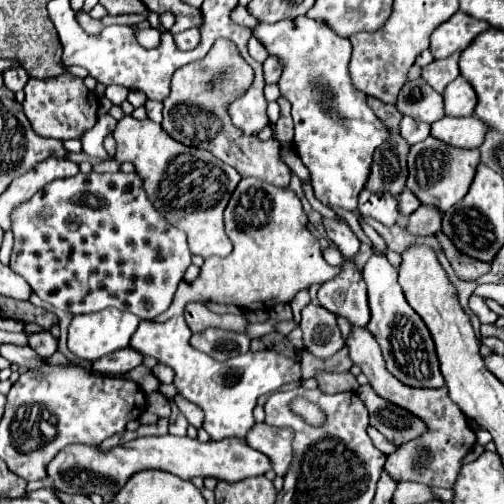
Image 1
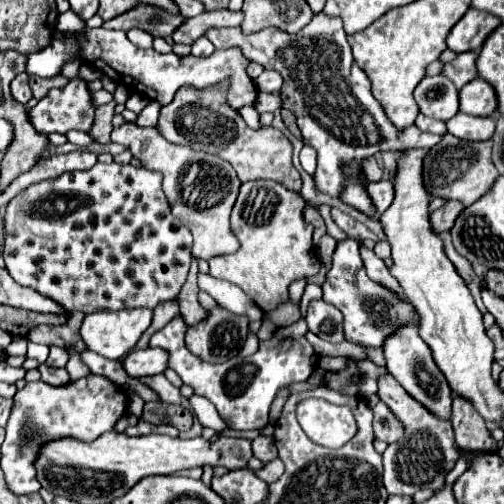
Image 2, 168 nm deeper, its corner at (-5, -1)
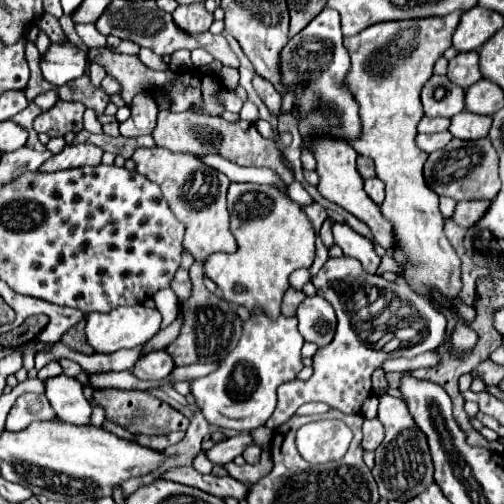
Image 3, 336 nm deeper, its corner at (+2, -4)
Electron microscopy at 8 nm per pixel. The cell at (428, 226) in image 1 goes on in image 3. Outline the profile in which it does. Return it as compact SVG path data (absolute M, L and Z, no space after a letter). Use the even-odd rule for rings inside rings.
M486 200L458 202L452 220L454 220L458 226L470 228L472 224L476 224L476 220L480 220L480 216L484 216L484 212L488 210L488 204L492 204L492 202L486 202Z

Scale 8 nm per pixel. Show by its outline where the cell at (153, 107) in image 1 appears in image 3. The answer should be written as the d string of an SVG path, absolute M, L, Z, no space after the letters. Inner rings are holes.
M138 94L132 100L130 110L132 110L132 116L120 124L122 136L132 138L132 136L140 136L140 134L150 134L156 128L158 106L150 94Z

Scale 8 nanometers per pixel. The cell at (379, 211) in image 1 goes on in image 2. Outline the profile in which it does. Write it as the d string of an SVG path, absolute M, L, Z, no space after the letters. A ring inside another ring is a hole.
M377 181L377 183L367 183L365 185L373 207L377 209L377 215L381 215L385 209L389 209L391 201L395 199L395 185L393 181Z

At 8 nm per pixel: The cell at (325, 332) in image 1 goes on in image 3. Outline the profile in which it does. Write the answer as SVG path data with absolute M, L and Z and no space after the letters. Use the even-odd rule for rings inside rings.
M310 296L302 300L296 312L298 330L306 342L314 342L316 346L326 346L332 342L336 332L336 314L322 296Z

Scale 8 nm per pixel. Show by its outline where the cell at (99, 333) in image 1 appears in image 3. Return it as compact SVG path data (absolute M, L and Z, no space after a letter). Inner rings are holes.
M144 304L120 306L108 314L92 312L86 316L86 338L88 338L88 344L96 352L108 354L108 352L116 352L120 348L136 348L136 346L148 342L154 334L158 334L160 322L162 322L160 312L156 308L148 308Z

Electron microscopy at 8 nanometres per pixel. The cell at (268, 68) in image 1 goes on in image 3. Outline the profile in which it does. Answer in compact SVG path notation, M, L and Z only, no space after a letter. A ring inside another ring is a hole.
M260 76L252 78L252 86L254 86L256 94L260 96L260 100L268 106L270 114L274 114L278 118L282 114L282 96L274 90L274 86L268 80L262 80Z

